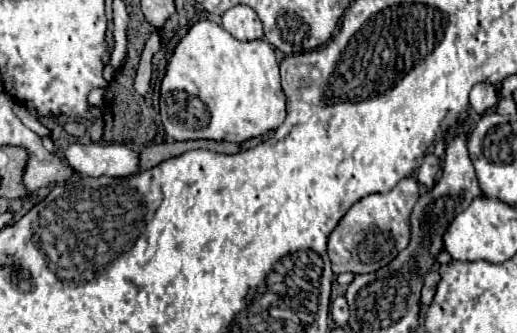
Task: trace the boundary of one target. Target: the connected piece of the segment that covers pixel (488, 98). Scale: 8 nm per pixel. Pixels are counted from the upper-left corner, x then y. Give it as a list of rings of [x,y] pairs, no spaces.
[[[477,83],[477,85],[471,89],[469,105],[471,105],[479,115],[483,115],[485,111],[489,111],[489,109],[495,107],[497,103],[499,103],[499,93],[497,93],[497,87],[495,87],[495,85]]]

